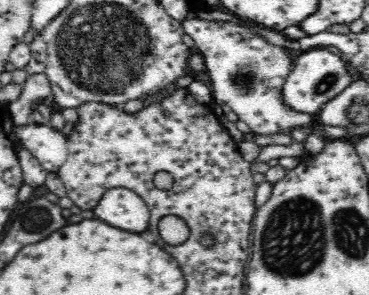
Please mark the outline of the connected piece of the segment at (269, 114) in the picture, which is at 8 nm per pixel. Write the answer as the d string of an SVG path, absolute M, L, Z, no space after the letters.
M195 16L182 21L182 25L184 33L194 40L193 51L203 57L207 76L209 76L211 88L213 88L214 103L229 105L231 111L239 117L239 121L247 123L249 129L258 136L277 134L283 129L296 126L312 127L315 120L312 115L293 113L291 108L283 105L283 86L295 65L293 55L287 52L285 47L272 44L265 39L265 36L257 33L253 27L249 27L241 21L206 20Z

